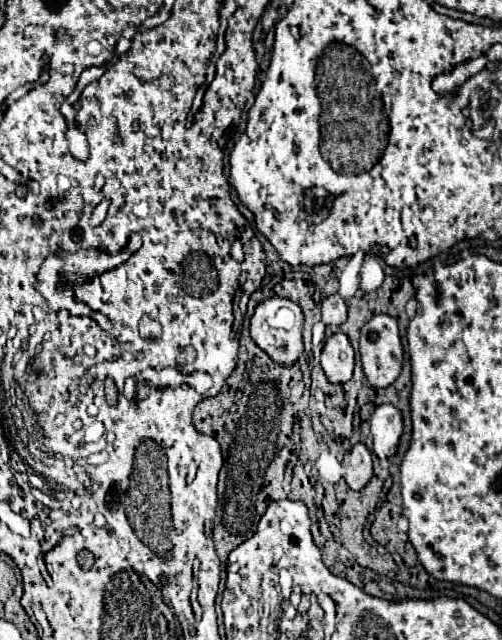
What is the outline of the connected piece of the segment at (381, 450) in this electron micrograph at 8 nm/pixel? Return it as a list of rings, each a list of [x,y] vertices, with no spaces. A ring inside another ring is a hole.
[[[381,404],[375,408],[369,426],[373,436],[373,452],[381,460],[393,456],[397,452],[399,438],[403,434],[401,412],[393,404]]]

